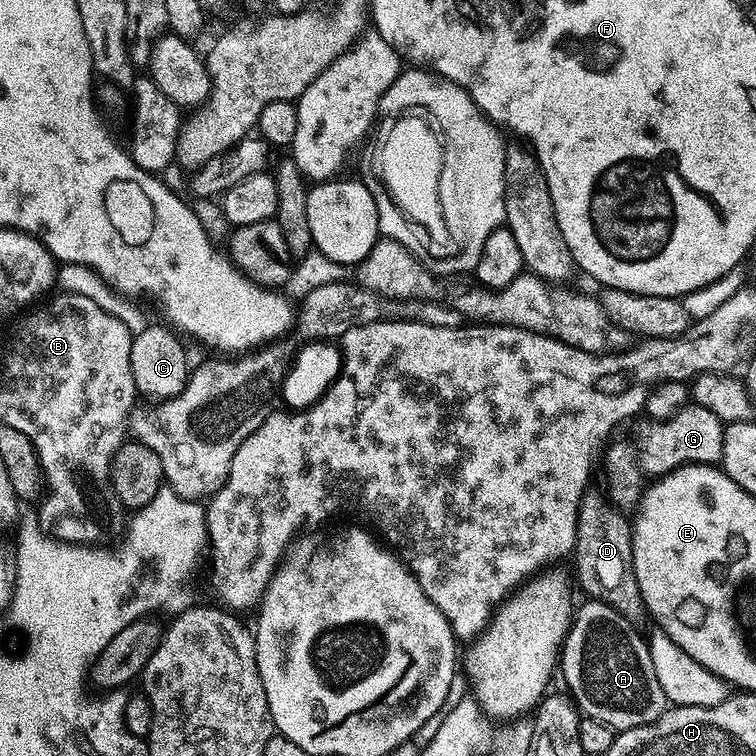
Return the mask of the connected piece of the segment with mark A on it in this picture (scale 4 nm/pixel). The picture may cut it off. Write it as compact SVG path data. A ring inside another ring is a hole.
M591 598L584 602L581 608L579 605L575 609L568 637L558 657L559 671L564 671L564 684L569 688L565 689L587 719L602 722L617 733L654 722L670 705L662 685L658 683L658 674L654 674L654 662L650 658L647 639L610 605Z

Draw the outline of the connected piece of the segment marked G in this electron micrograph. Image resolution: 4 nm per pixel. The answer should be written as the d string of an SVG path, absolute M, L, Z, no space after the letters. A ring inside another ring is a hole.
M689 402L677 410L673 416L665 420L644 418L639 421L636 428L636 452L634 459L640 466L640 471L645 477L659 478L681 468L684 464L710 464L713 466L721 463L720 455L724 449L724 423L718 416L706 410L704 406Z

